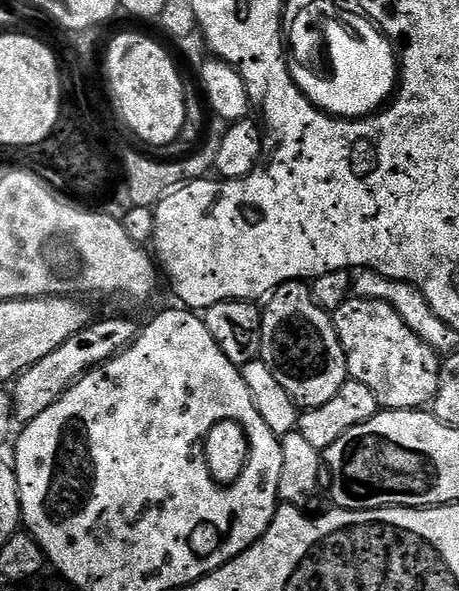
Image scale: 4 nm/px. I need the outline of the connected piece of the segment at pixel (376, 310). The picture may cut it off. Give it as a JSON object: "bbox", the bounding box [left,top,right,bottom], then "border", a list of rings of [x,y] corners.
{"bbox":[331,298,442,410],"border":[[[350,298],[331,315],[345,351],[350,377],[363,382],[363,386],[375,394],[382,409],[421,410],[432,405],[439,390],[442,357],[399,318],[390,304]]]}

